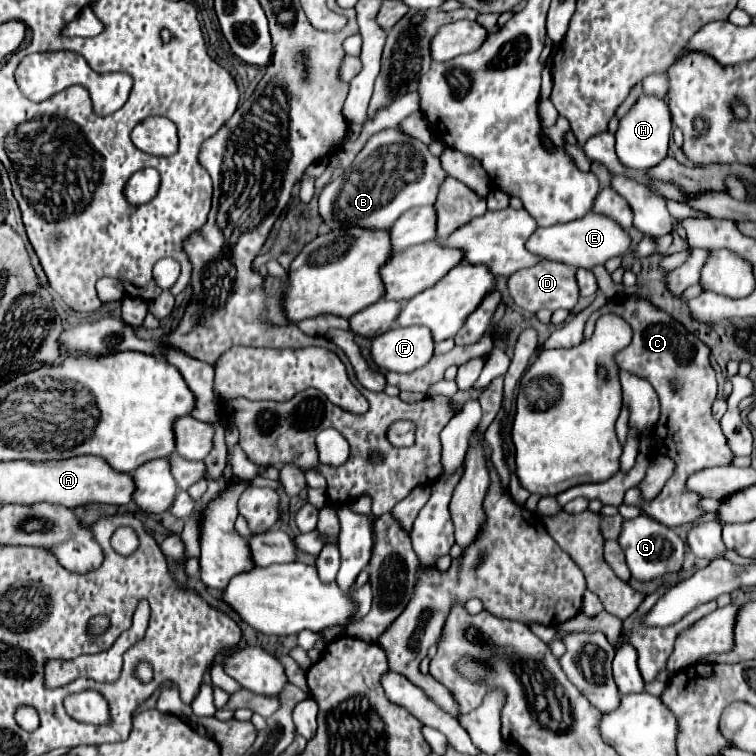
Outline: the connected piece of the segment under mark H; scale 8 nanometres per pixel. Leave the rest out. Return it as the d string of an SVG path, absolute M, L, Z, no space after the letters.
M641 94L625 118L619 122L619 130L615 134L617 156L629 168L649 170L651 166L659 164L667 156L667 144L671 138L671 114L665 98L655 98Z

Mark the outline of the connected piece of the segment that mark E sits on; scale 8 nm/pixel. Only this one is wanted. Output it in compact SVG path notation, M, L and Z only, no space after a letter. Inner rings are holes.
M589 212L583 218L557 224L551 228L537 228L535 234L527 240L527 250L545 258L563 264L571 264L575 268L593 268L595 264L605 264L613 256L623 256L631 244L629 234L615 224L611 218Z

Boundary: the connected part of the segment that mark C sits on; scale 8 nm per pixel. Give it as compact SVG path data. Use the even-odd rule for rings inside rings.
M625 296L623 300L611 300L603 308L599 308L587 320L585 340L591 338L595 330L595 320L607 312L619 314L633 328L631 344L615 354L617 366L649 380L661 400L661 416L653 430L653 454L663 454L675 460L675 472L655 500L643 502L639 490L631 488L625 494L625 504L639 506L647 516L655 518L665 526L697 522L703 510L699 510L697 506L699 496L685 488L689 474L709 466L727 466L733 458L731 450L727 448L727 440L721 432L721 426L711 414L711 404L717 398L717 380L709 364L709 348L699 338L695 338L695 334L691 334L681 322L675 322L675 318L663 314L663 310L655 310L655 306L651 306L651 302L641 296ZM669 380L679 382L677 392L669 386Z

